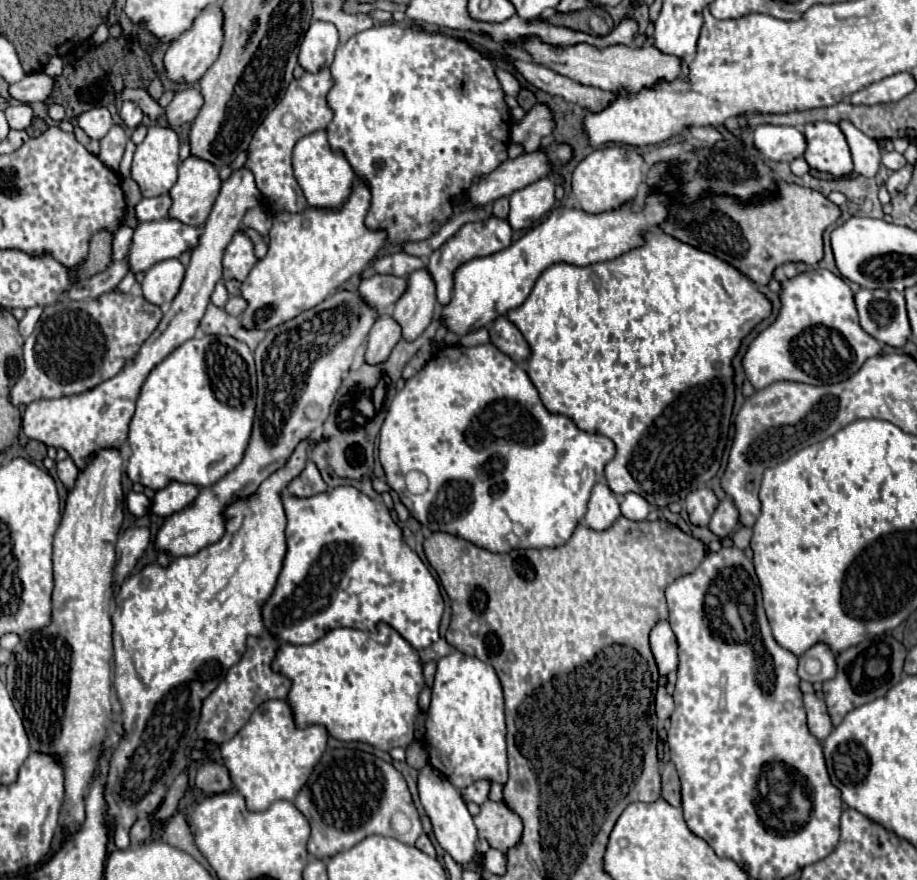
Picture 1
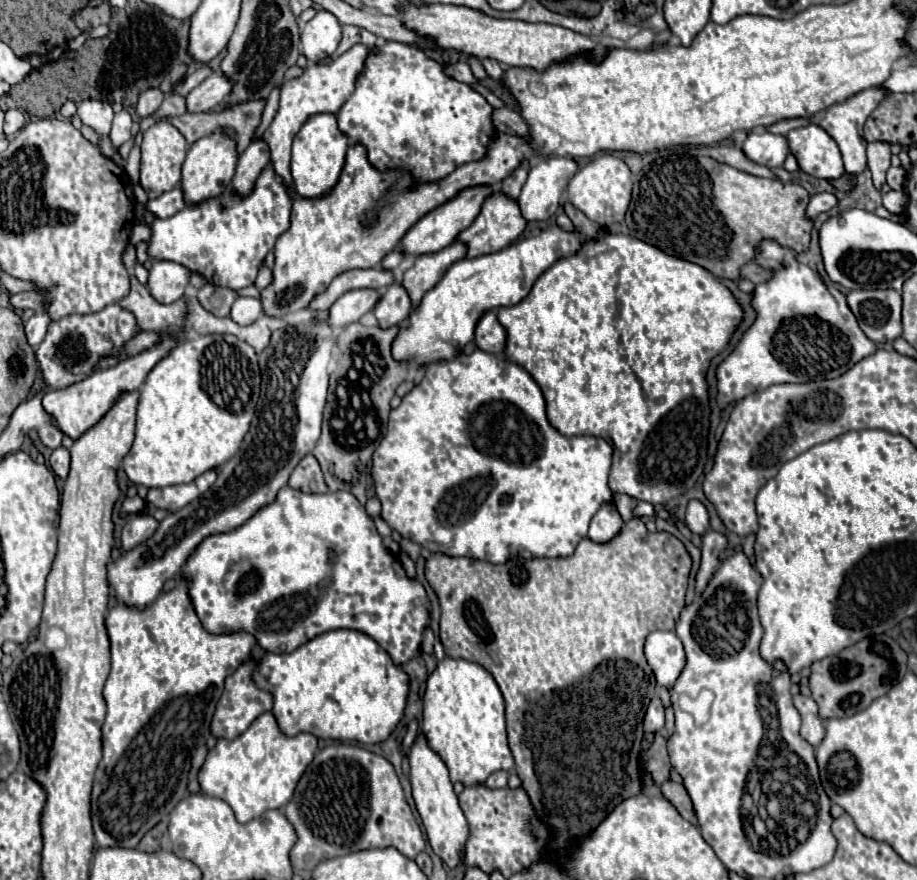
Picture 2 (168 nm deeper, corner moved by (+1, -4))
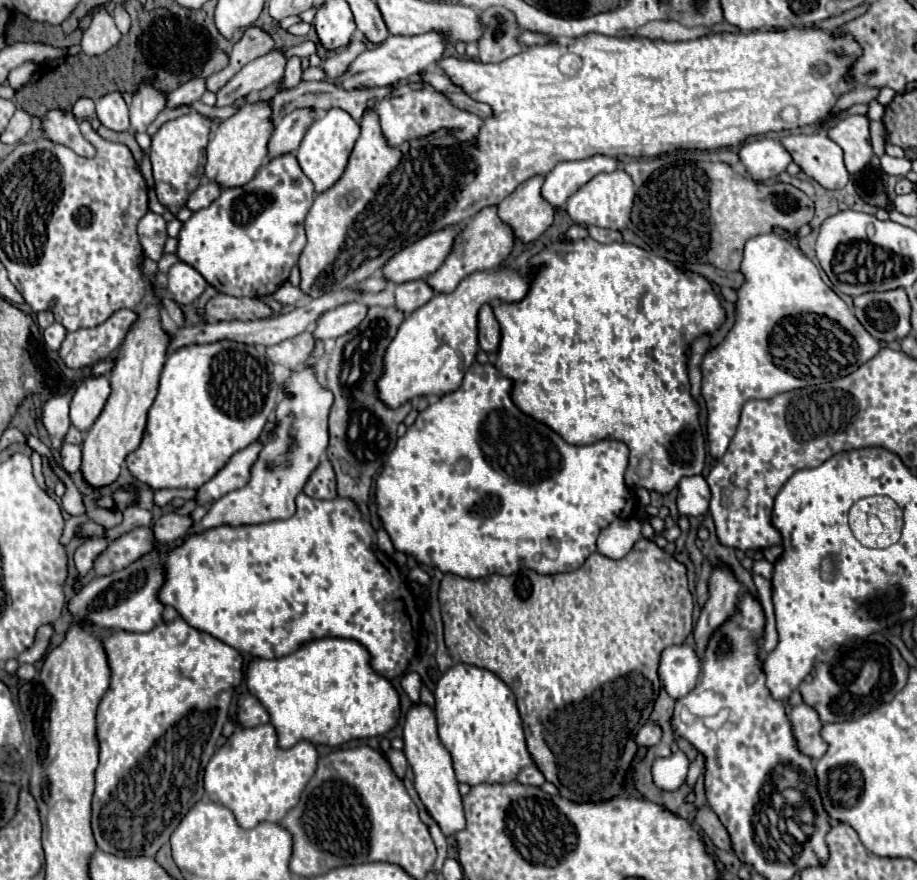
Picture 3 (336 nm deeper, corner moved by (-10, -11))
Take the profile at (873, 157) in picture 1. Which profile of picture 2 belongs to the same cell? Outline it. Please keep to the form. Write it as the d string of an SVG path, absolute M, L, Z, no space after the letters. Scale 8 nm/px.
M865 89L865 91L859 91L857 95L849 97L847 101L843 103L837 103L837 105L831 105L825 113L825 117L819 121L819 125L835 139L835 143L839 145L839 151L841 151L841 157L843 157L843 165L845 165L845 171L847 173L861 173L863 169L867 169L867 155L865 155L865 147L867 147L867 141L863 137L863 125L865 125L865 119L871 115L871 111L881 103L881 97L885 97L885 89Z

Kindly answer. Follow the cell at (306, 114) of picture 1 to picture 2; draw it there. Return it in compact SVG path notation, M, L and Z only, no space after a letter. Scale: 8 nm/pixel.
M353 45L347 53L343 53L335 61L325 63L325 65L309 65L309 67L305 67L301 77L291 79L283 85L283 89L281 89L281 109L277 111L277 115L275 115L273 123L269 125L269 129L265 131L265 141L269 143L269 149L271 149L271 163L273 163L275 171L285 179L285 183L289 187L289 193L293 197L297 193L295 193L293 181L291 181L289 157L291 157L291 141L293 141L295 133L301 129L305 119L315 115L315 113L337 113L341 109L341 105L355 91L355 83L357 83L359 75L363 73L367 57L375 55L375 53L377 53L375 47Z

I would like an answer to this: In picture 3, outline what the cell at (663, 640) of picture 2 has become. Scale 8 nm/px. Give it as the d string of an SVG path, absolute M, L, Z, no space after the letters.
M668 646L660 654L658 676L672 700L686 696L700 678L700 658L692 646Z

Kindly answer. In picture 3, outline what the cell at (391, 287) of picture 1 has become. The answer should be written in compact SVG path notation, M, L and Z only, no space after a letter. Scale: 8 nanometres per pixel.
M348 302L334 310L328 310L320 316L314 330L314 338L320 338L320 340L340 338L344 336L344 332L350 332L352 328L356 328L366 314L368 314L368 306L358 302Z

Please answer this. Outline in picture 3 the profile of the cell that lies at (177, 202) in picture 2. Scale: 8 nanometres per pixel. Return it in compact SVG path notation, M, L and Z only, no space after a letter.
M204 180L200 184L200 188L196 188L196 192L192 192L192 196L186 200L186 208L190 208L192 212L198 212L198 210L210 206L218 196L220 196L218 184Z

